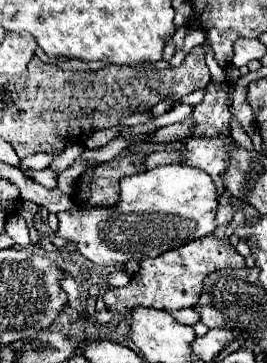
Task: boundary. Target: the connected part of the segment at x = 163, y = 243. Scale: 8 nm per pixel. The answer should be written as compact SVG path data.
M168 164L156 166L154 170L146 170L140 174L124 176L120 180L120 200L114 206L90 206L90 208L72 208L58 214L58 228L56 236L76 244L76 250L94 264L126 264L128 260L144 260L156 258L172 248L178 248L186 242L202 238L216 228L216 188L214 182L204 170L196 170L182 164Z

